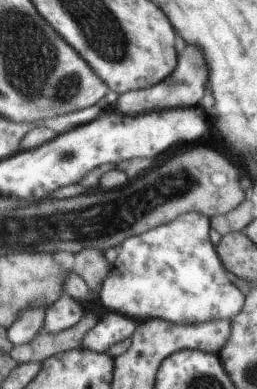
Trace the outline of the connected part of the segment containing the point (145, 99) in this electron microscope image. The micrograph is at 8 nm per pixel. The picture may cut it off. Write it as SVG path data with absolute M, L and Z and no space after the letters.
M187 45L183 51L179 51L179 69L175 69L175 77L169 77L167 81L163 80L153 87L125 92L117 99L116 111L137 115L173 108L197 107L207 93L207 83L209 83L209 63L205 59L203 49L199 49L199 45Z

